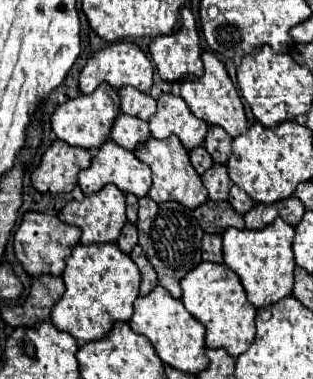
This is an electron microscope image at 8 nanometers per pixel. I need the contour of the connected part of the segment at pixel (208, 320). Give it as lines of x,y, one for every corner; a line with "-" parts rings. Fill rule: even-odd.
200,263
182,279
182,303
206,327
206,345
210,349
226,349
230,357
242,355
254,341
256,309
248,303
244,287
234,271
226,265

